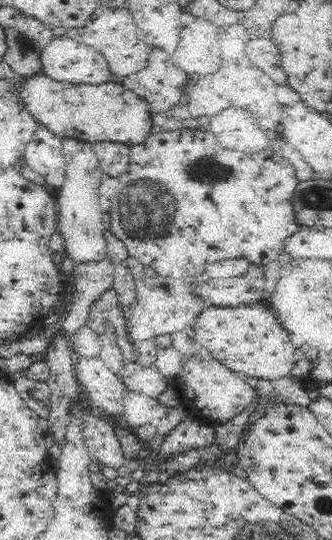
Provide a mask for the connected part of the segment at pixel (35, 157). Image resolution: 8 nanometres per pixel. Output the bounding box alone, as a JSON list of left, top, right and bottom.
[21,124,66,191]

